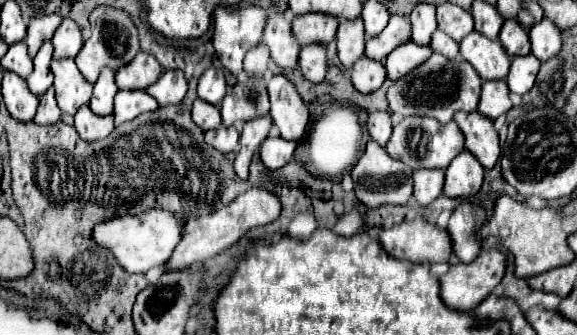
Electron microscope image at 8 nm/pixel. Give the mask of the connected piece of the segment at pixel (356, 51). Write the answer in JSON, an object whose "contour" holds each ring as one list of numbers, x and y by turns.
{"contour":[[341,19,337,31,337,51,343,67,353,67,357,59,363,57,365,51,365,27,363,19]]}

